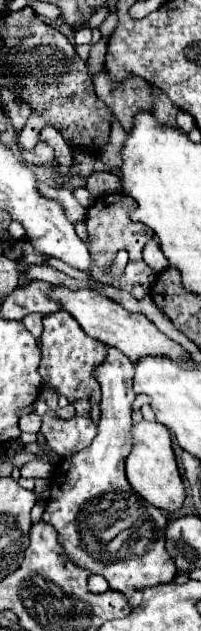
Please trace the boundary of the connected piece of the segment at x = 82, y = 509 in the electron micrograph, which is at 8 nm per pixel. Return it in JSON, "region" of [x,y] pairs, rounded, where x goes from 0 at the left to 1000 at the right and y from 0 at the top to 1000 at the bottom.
{"region":[[[532,550],[532,566],[463,591],[512,623],[493,686],[453,708],[284,737],[284,746],[254,753],[254,784],[214,813],[214,823],[284,838],[333,883],[393,899],[522,914],[542,930],[622,946],[721,930],[851,924],[881,908],[801,845],[841,829],[821,813],[672,781],[622,756],[622,731],[662,712],[662,588],[662,575],[602,556]]]}

